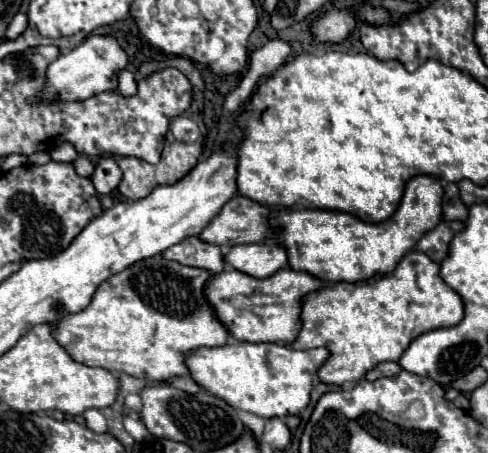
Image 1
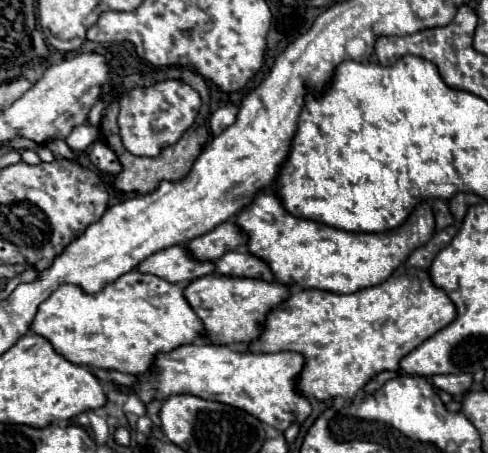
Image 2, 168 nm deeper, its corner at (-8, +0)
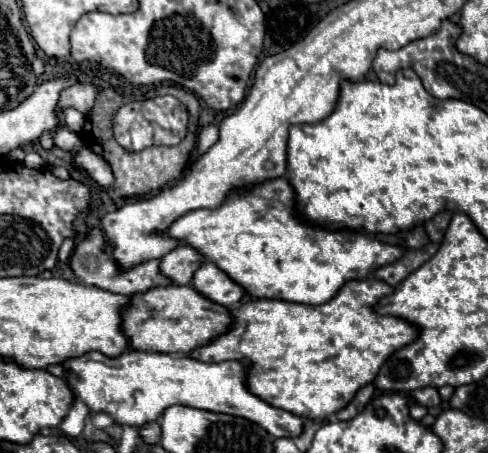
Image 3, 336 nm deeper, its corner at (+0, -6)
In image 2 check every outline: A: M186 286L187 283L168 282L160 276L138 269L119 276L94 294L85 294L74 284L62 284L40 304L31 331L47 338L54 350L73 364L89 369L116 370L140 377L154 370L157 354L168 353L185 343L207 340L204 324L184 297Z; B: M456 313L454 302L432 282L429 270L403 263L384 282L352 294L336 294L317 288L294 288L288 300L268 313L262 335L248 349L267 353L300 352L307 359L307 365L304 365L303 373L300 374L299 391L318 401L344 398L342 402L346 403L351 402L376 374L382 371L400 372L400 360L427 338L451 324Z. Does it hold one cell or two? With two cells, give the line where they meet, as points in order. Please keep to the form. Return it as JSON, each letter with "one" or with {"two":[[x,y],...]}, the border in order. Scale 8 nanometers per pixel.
{"A":"one","B":"one"}

